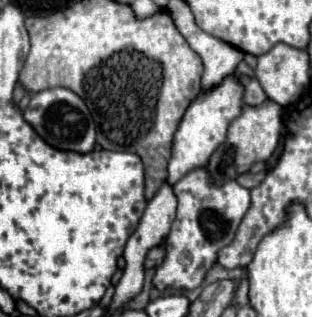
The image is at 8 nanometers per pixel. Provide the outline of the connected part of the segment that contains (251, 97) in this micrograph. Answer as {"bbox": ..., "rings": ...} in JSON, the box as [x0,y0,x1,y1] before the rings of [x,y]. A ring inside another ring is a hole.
{"bbox":[236,75,266,105],"rings":[[[236,75],[236,77],[244,87],[244,103],[246,105],[260,105],[262,101],[266,101],[266,93],[262,91],[260,83],[254,77],[248,77],[248,75]]]}

